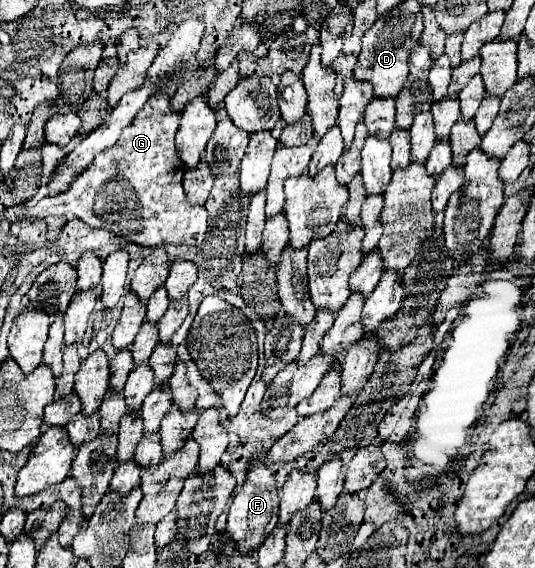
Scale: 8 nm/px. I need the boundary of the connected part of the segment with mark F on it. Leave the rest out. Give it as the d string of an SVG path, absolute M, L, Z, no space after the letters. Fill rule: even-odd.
M255 460L249 464L249 474L245 478L243 488L233 498L225 532L239 544L239 552L255 552L263 544L267 534L277 526L277 516L279 516L279 492L275 476L271 470L267 470L267 466L261 460Z

